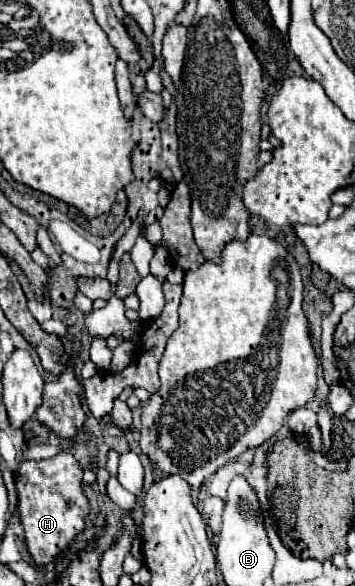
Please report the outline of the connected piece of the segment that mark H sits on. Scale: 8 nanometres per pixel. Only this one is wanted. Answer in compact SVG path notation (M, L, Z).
M61 452L44 460L18 463L18 513L24 527L24 539L34 563L46 565L68 547L68 543L84 529L86 515L90 511L88 499L82 493L82 467L74 455Z

